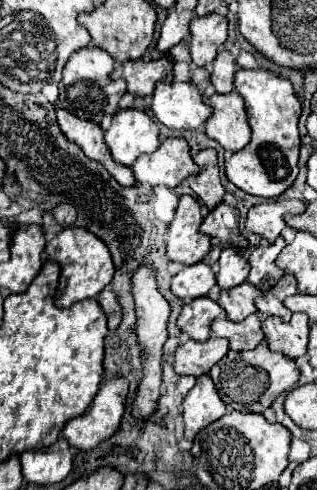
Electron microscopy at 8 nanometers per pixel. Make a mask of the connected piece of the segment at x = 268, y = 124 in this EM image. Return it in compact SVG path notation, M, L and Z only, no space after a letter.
M238 70L234 76L234 86L244 98L248 124L252 128L252 140L226 162L228 180L252 196L274 198L292 186L298 174L298 118L300 100L288 80L266 70Z

